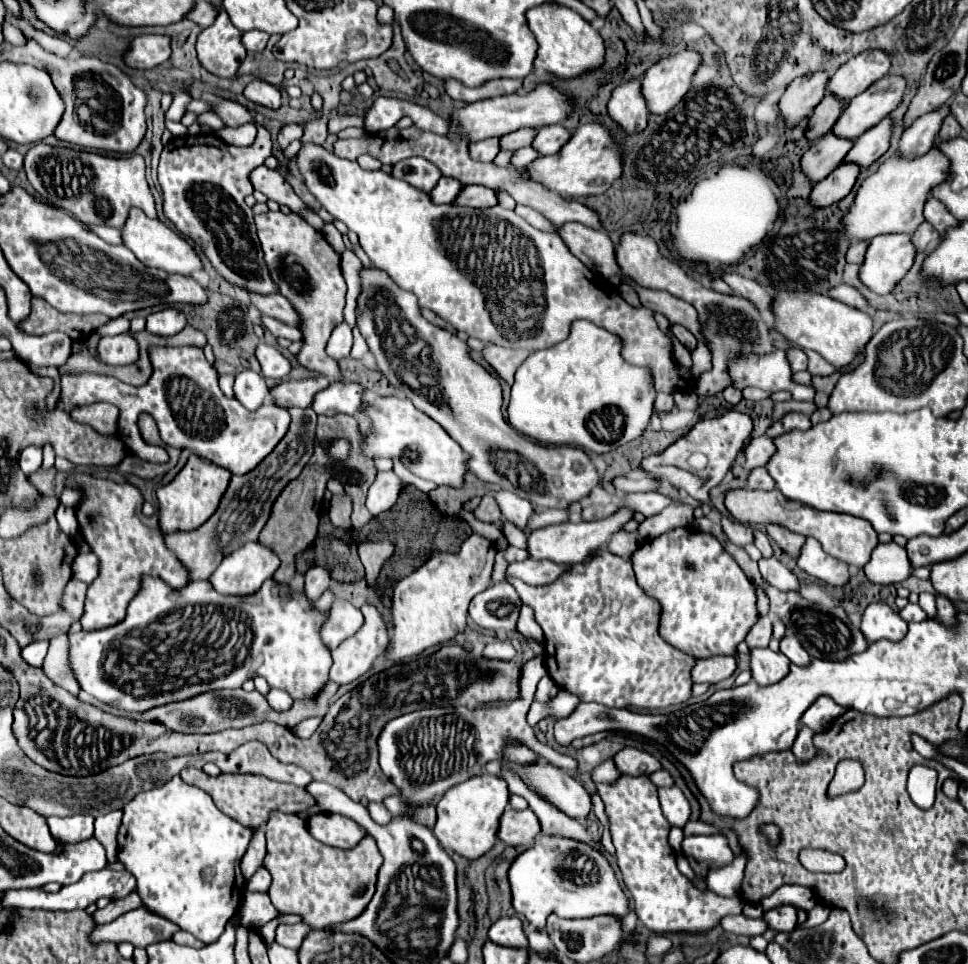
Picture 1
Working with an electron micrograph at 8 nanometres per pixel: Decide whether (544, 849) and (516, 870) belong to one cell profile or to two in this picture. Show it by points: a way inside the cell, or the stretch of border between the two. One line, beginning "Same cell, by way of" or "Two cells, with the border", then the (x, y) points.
Same cell, by way of (530, 858)

